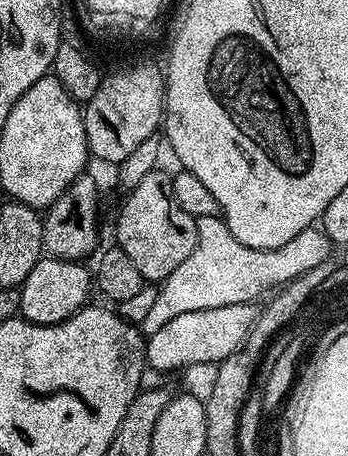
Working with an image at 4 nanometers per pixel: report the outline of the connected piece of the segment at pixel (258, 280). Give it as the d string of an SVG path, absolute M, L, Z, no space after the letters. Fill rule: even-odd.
M221 216L199 218L196 221L197 245L195 250L191 250L191 255L169 277L160 281L155 303L151 306L143 325L146 333L150 334L159 330L161 326L170 322L171 318L176 318L179 314L187 314L191 310L207 310L215 306L231 306L256 301L256 296L263 295L268 288L275 287L276 289L278 286L289 284L295 278L307 274L307 270L315 270L315 266L319 266L331 256L330 241L326 240L324 232L317 226L295 234L291 242L283 242L283 246L278 248L252 248L243 246L243 242L239 242L239 238L231 234L231 230Z

